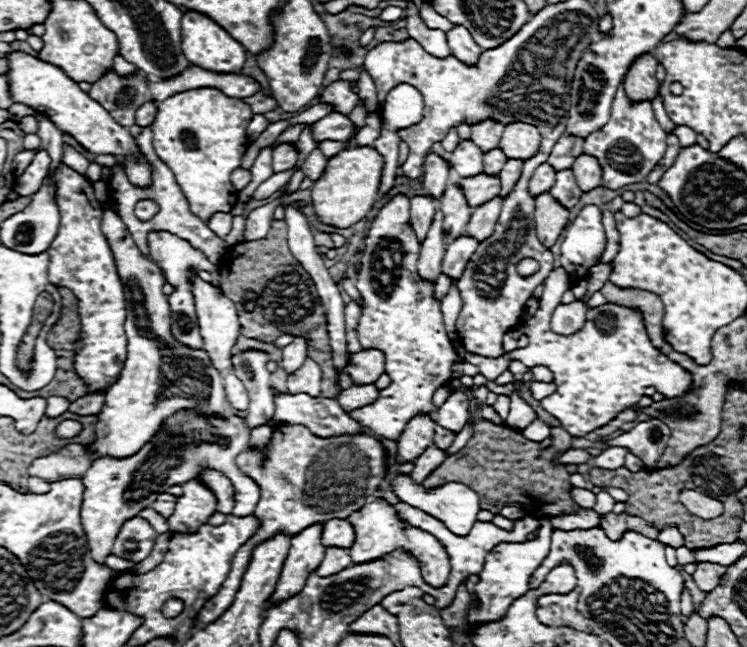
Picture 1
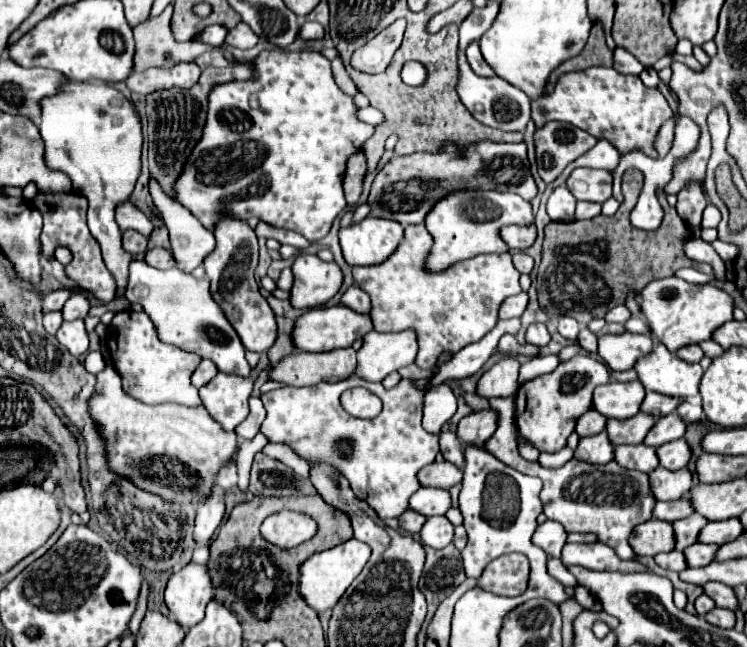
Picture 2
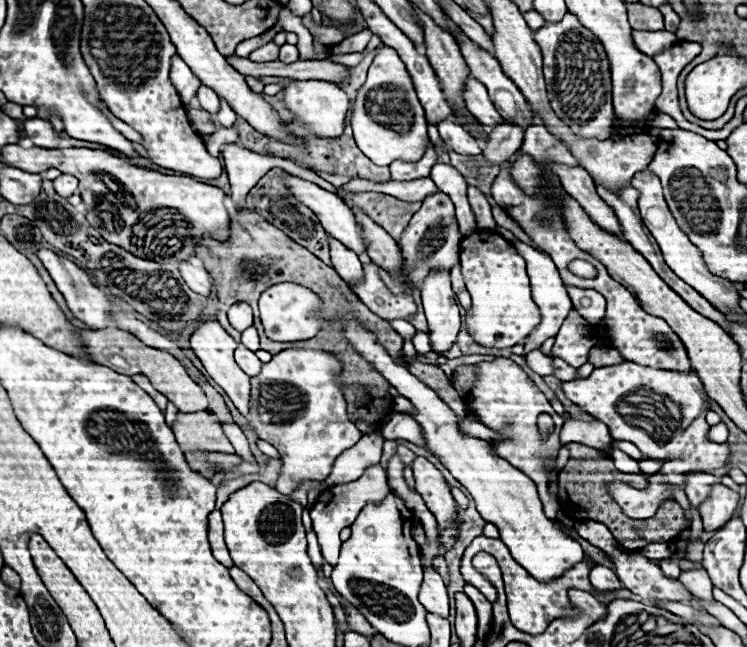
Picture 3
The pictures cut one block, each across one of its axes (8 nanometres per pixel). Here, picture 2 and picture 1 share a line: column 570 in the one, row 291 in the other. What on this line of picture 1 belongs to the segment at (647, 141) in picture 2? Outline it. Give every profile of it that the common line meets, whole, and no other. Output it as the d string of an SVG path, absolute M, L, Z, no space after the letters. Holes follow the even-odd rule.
M60 166L56 172L58 192L56 202L60 210L60 230L54 242L48 248L50 254L50 270L48 278L56 286L66 286L78 300L78 316L82 322L80 340L76 340L74 348L74 370L88 386L88 392L106 392L122 372L126 362L126 298L124 284L116 272L116 264L112 258L112 250L100 230L102 222L102 206L92 192L92 184L70 170L68 166ZM108 260L110 260L110 276L108 276Z

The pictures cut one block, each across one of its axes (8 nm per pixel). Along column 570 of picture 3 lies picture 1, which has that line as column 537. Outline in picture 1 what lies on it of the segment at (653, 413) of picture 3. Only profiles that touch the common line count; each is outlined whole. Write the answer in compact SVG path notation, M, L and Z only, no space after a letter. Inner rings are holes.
M530 382L530 394L534 400L542 400L546 396L550 396L556 390L554 384L546 384L546 382Z

